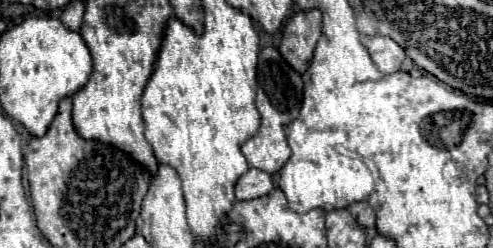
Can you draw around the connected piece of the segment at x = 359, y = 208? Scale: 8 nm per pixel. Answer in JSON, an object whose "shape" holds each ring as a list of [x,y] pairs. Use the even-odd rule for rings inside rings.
{"shape":[[[354,202],[348,206],[348,212],[354,214],[358,224],[364,228],[372,228],[376,224],[376,214],[368,202]]]}

